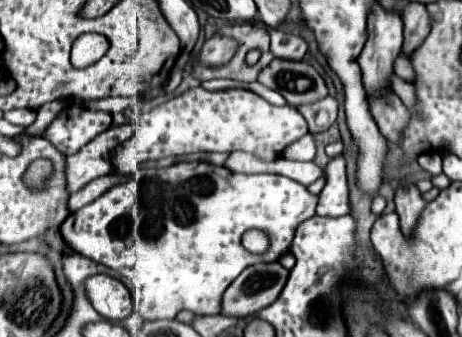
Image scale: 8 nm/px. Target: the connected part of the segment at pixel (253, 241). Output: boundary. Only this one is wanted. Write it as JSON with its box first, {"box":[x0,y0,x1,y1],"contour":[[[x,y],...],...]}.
{"box":[243,229,269,253],"contour":[[[249,229],[243,235],[243,247],[251,253],[265,253],[269,249],[269,237],[265,231],[259,229]]]}

